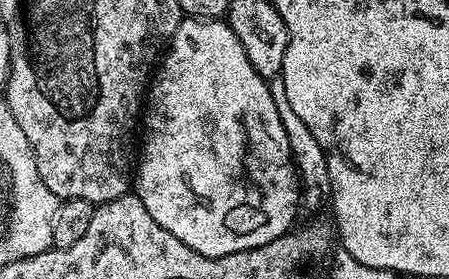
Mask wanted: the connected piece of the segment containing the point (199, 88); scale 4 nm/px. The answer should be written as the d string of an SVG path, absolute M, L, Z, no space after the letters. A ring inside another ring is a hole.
M186 17L179 20L176 31L168 42L168 48L165 50L160 64L153 70L152 80L148 85L148 96L144 101L144 129L145 125L146 138L143 141L141 138L140 141L142 162L139 165L137 162L136 176L133 178L132 185L140 203L144 203L144 207L148 207L148 215L152 215L152 219L156 219L156 223L160 223L160 227L164 227L164 231L172 231L172 235L176 235L176 239L180 239L180 243L192 247L192 251L200 251L200 255L223 257L232 255L236 251L248 251L260 247L264 243L272 243L272 239L291 232L292 226L295 224L295 222L293 223L294 216L300 213L300 182L288 147L288 135L284 131L284 123L280 123L280 111L276 111L276 103L272 99L272 91L267 78L261 77L252 67L244 47L241 46L240 39L233 33L232 27L225 20L199 19L197 17Z

